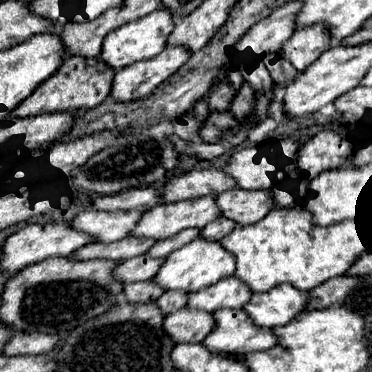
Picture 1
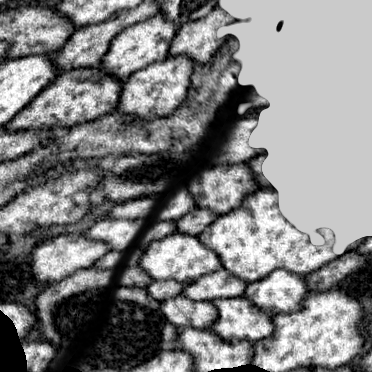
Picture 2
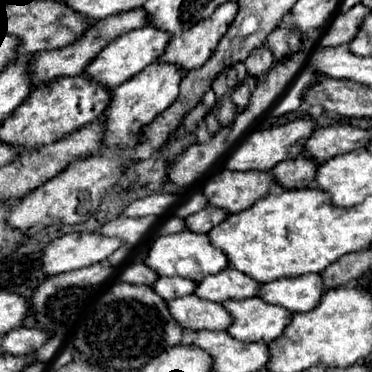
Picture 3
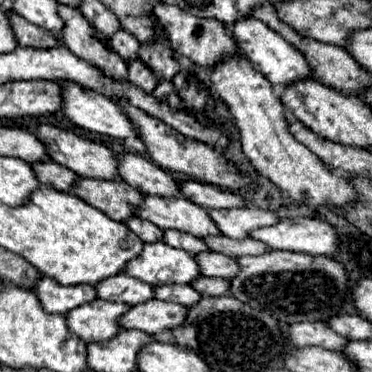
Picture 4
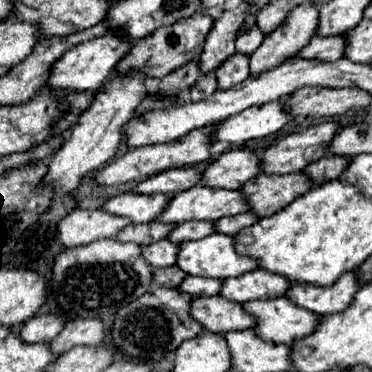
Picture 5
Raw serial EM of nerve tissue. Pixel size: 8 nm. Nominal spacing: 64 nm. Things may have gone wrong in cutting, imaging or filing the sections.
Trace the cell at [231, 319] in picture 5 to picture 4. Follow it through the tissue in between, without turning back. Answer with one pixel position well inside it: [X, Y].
[155, 316]

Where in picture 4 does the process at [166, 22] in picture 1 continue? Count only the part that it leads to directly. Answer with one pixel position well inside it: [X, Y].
[281, 63]

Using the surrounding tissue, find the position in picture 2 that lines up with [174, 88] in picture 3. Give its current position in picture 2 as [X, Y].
[178, 90]

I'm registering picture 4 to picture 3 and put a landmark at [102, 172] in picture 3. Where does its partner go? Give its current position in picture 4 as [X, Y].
[278, 164]

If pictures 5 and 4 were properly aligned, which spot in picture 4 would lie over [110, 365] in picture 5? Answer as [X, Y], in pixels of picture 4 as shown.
[274, 368]

